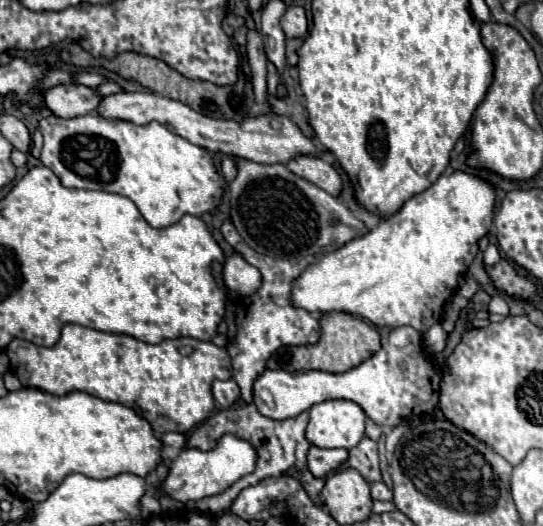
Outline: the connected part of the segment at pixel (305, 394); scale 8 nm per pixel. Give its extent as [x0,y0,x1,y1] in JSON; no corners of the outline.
[253,326,441,428]

